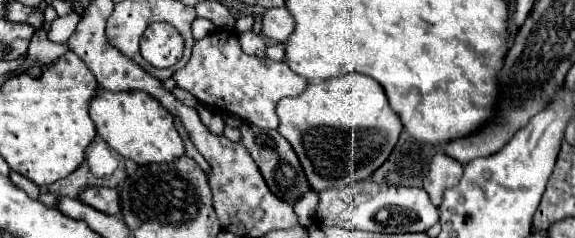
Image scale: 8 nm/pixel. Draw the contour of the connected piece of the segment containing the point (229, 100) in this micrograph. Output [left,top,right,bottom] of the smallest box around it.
[174,29,308,129]

